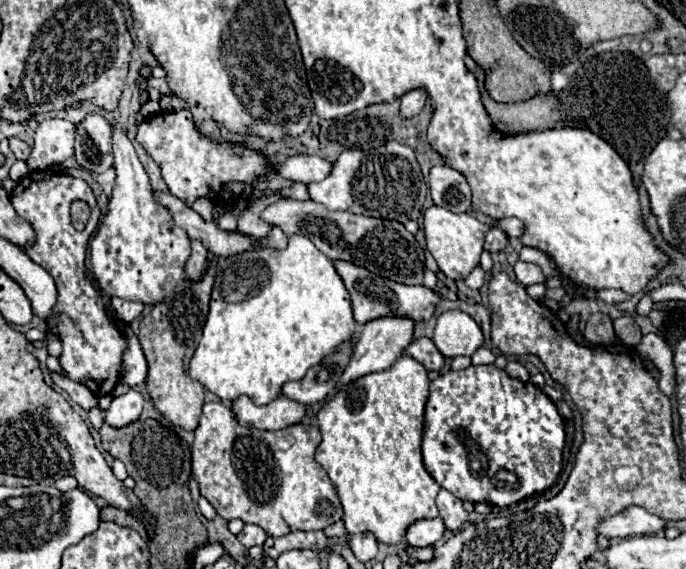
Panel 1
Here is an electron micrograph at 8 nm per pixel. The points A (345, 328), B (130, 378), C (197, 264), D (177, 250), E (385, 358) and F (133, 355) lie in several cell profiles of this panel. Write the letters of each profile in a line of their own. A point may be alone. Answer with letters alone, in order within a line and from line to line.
A
B F
C
D
E

